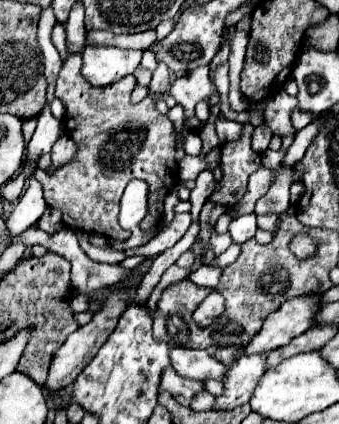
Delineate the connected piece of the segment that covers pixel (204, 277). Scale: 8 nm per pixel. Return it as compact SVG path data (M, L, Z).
M203 264L201 268L197 268L195 272L189 274L189 280L191 280L193 284L197 284L197 286L207 286L207 288L217 286L219 278L221 278L221 268L211 268L211 266L205 266L205 264Z

